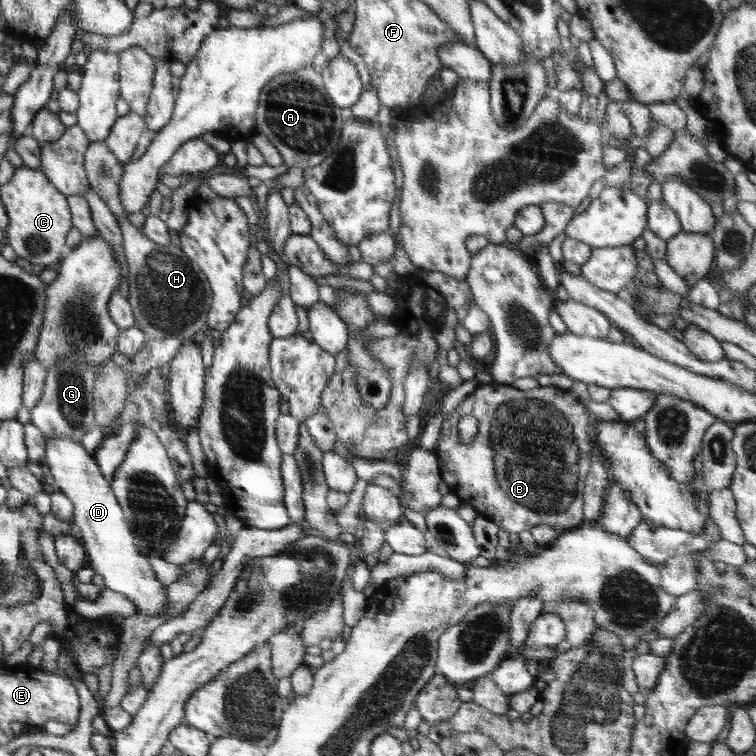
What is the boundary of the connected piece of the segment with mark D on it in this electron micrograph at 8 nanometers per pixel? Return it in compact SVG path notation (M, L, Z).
M72 438L45 440L46 462L54 477L53 488L59 488L73 504L73 522L82 531L83 546L89 551L90 564L104 580L106 589L123 594L135 604L138 612L159 616L167 604L166 585L155 576L148 559L138 552L116 495L97 466L97 460L88 454L81 442Z

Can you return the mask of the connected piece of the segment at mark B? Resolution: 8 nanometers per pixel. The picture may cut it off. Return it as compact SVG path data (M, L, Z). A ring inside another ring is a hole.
M504 383L481 384L460 402L442 425L434 451L441 480L462 504L470 504L478 515L494 522L499 530L508 534L520 534L534 529L534 526L576 526L584 521L585 478L596 448L591 432L592 418L583 403L558 387L517 390ZM464 415L473 416L478 421L478 433L469 444L460 442L457 435L457 424Z

